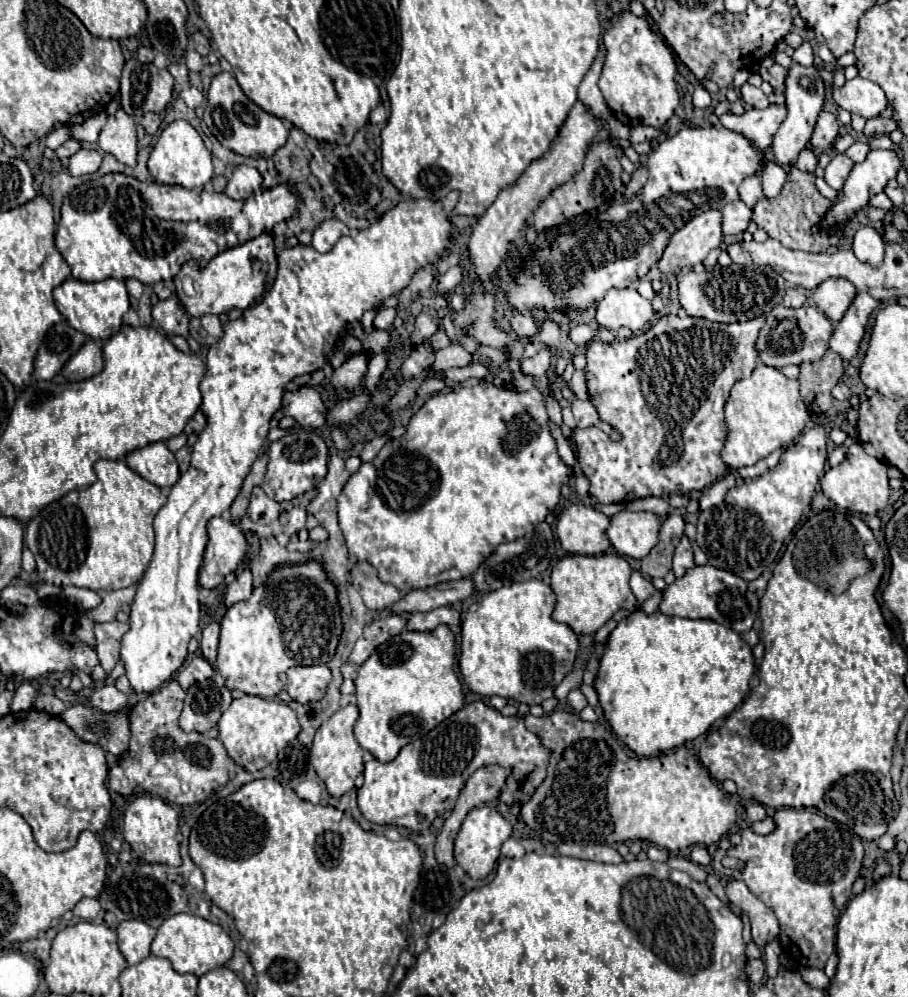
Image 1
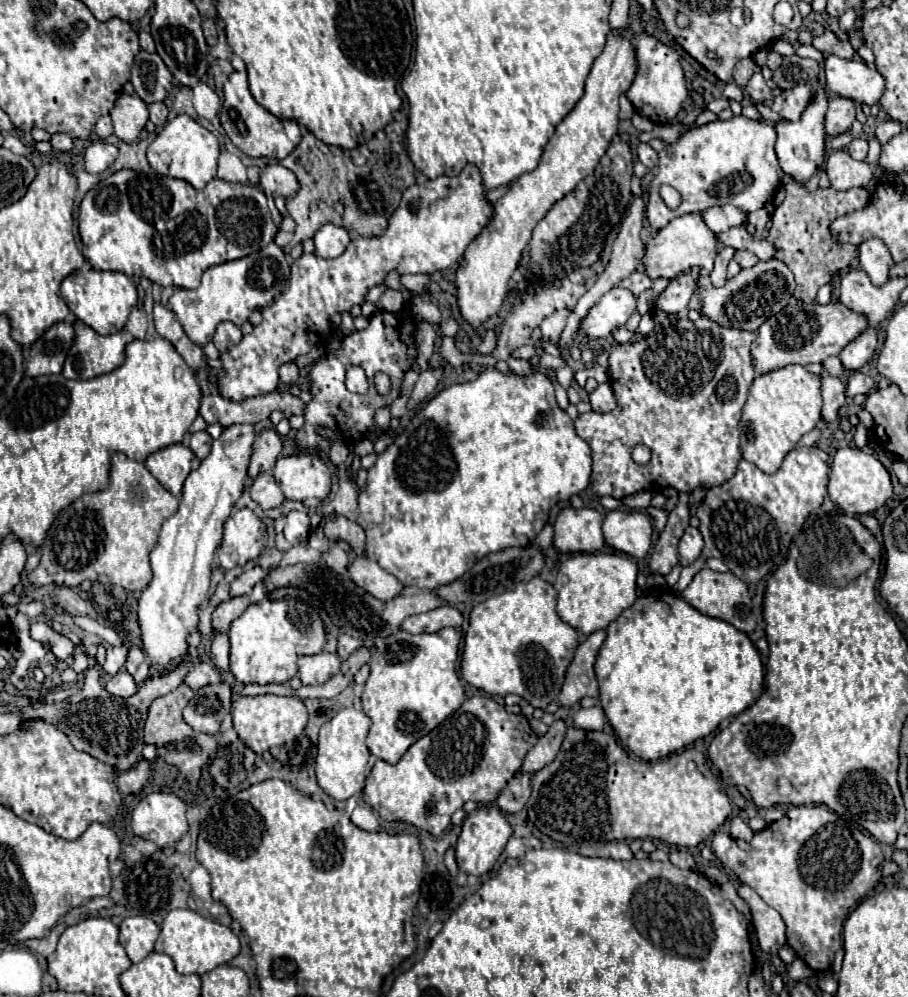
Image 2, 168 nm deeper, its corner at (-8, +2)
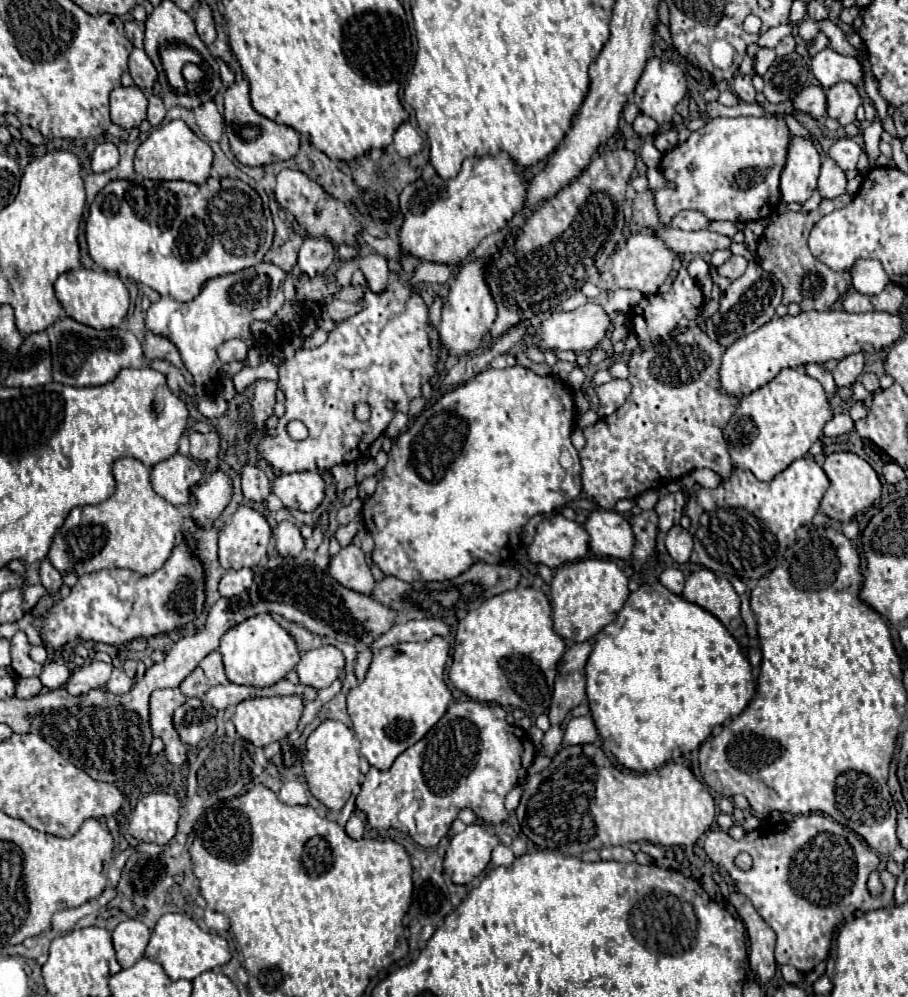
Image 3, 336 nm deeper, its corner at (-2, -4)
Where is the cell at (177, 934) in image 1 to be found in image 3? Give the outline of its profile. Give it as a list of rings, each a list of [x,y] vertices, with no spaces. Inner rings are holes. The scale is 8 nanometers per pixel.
[[[164,914],[152,930],[152,938],[146,948],[146,958],[162,964],[170,980],[182,980],[182,978],[194,980],[202,972],[224,966],[230,960],[230,948],[224,938],[220,938],[218,934],[212,936],[210,932],[204,932],[186,914]]]

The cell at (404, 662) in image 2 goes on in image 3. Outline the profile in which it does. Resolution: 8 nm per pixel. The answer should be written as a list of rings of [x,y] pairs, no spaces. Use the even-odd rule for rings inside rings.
[[[442,636],[426,642],[404,642],[386,646],[374,654],[362,684],[348,692],[348,714],[352,730],[362,742],[362,756],[370,766],[388,770],[392,762],[416,744],[444,714],[452,692],[444,680],[450,644]]]

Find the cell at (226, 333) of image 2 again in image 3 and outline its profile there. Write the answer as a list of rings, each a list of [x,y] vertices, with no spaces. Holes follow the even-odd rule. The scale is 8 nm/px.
[[[226,340],[218,346],[218,358],[222,362],[232,362],[232,360],[244,360],[248,354],[248,344],[244,340]]]

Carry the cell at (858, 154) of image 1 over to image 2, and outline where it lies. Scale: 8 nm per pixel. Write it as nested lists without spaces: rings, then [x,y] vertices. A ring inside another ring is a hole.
[[[854,138],[854,140],[848,144],[848,154],[850,154],[854,160],[864,160],[866,154],[868,154],[868,142],[862,140],[862,138]]]

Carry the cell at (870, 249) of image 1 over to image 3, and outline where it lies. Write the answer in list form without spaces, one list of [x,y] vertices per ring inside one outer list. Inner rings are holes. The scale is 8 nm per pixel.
[[[856,260],[850,274],[852,274],[852,286],[868,296],[882,292],[882,288],[886,288],[886,284],[890,282],[878,260]]]

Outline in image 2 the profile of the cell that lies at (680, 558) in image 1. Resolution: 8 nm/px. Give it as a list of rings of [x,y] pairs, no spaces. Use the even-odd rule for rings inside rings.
[[[688,526],[684,536],[680,538],[678,542],[678,558],[680,558],[680,566],[688,566],[692,564],[700,552],[704,548],[704,540],[702,540],[702,534],[698,532],[698,528],[692,528]]]

